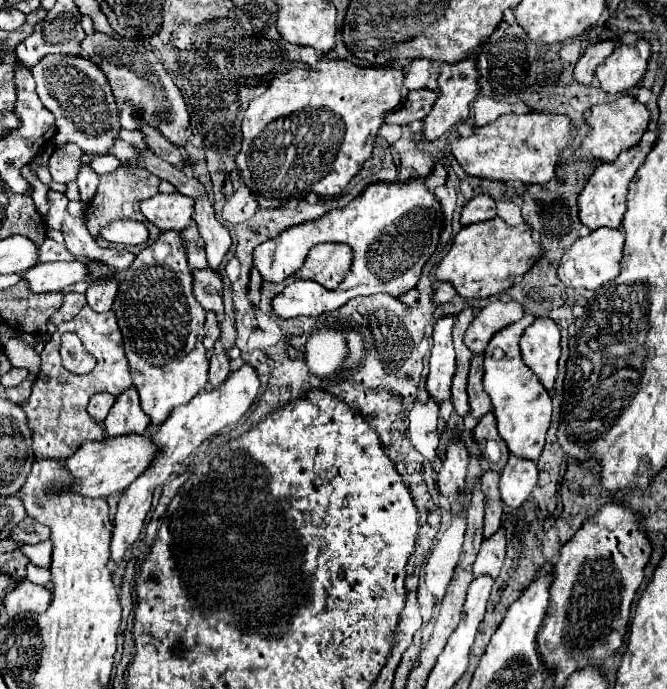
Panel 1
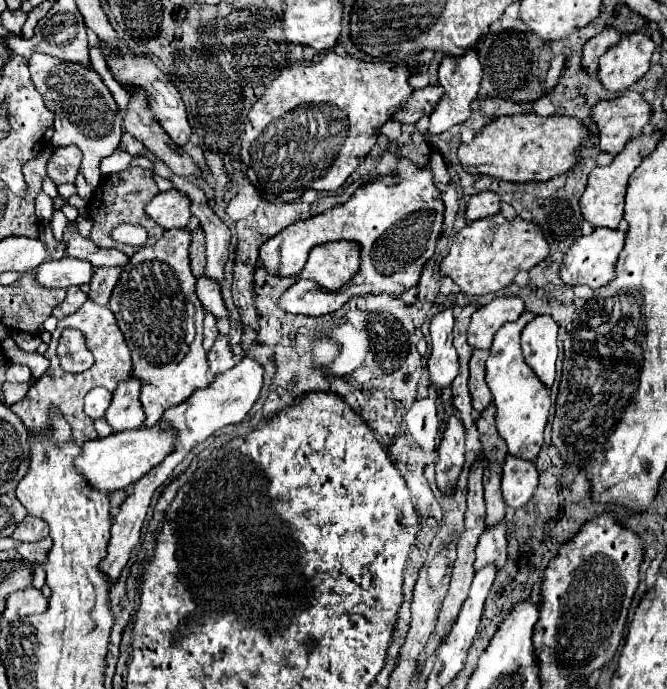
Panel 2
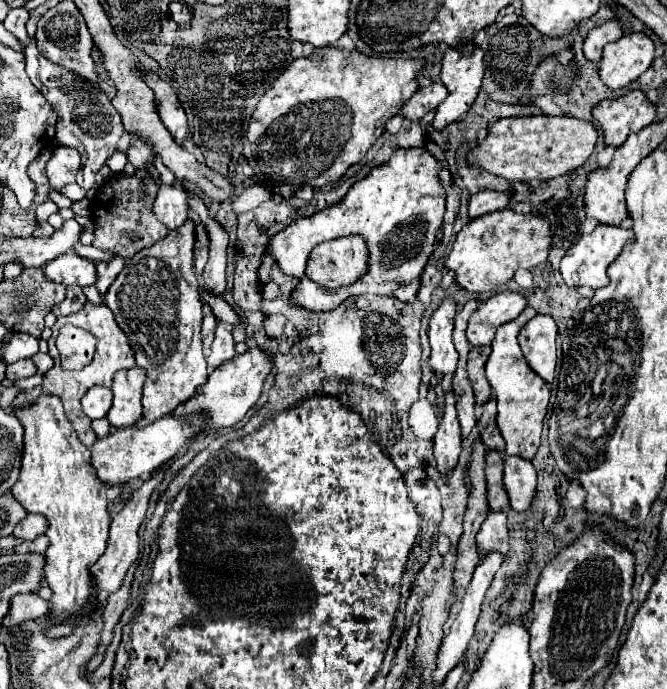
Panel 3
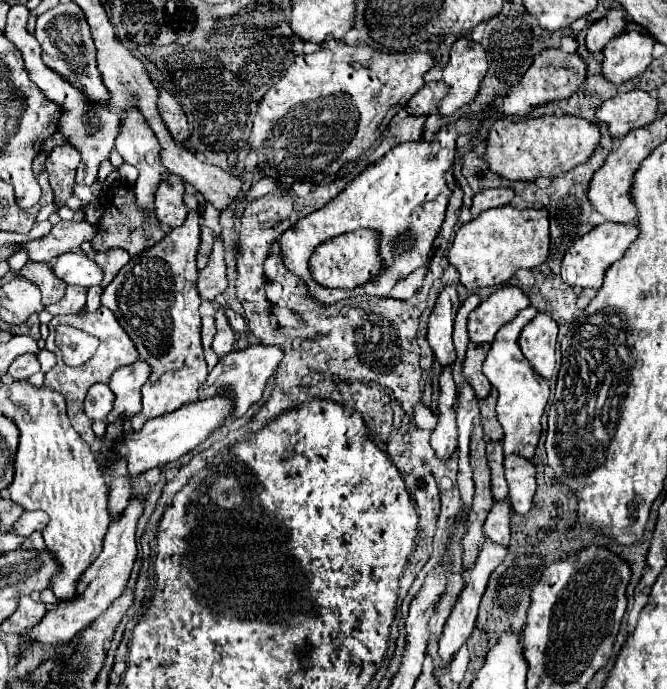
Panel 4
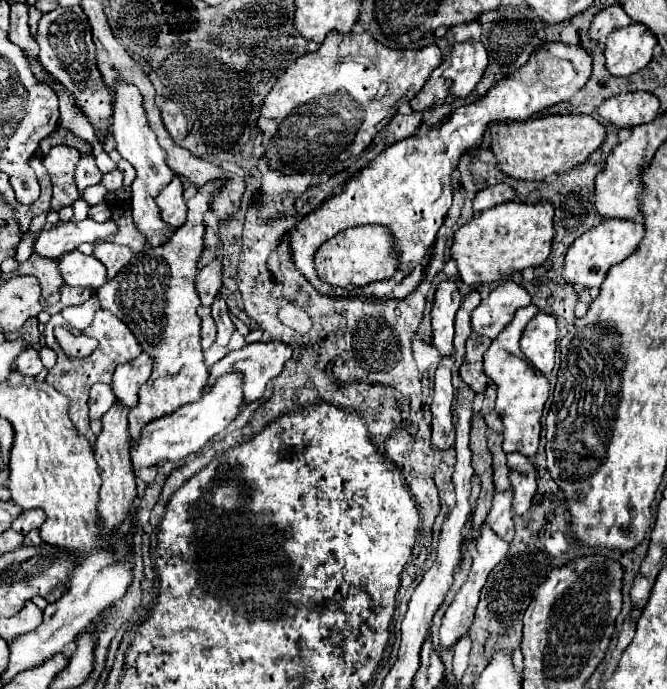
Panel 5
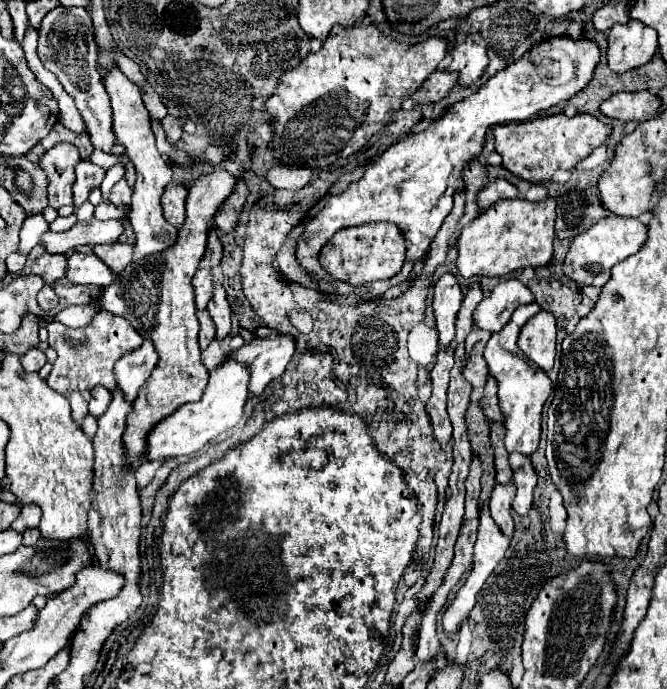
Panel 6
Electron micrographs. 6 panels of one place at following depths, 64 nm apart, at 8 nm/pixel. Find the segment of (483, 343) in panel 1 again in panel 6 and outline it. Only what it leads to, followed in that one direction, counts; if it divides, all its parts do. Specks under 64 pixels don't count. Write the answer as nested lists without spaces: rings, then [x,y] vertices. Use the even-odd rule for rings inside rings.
[[[516,278],[500,280],[496,288],[474,310],[474,324],[488,332],[498,332],[506,326],[512,312],[520,304],[534,302],[534,294]]]

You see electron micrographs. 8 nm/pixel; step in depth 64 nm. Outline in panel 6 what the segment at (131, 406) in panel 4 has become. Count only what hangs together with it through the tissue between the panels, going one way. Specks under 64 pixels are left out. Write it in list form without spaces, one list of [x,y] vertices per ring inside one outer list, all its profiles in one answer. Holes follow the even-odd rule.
[[[144,340],[140,348],[134,348],[132,352],[126,352],[116,362],[116,380],[122,388],[126,400],[134,400],[138,394],[138,388],[150,378],[150,372],[156,368],[158,356],[154,350],[154,344],[150,340]]]

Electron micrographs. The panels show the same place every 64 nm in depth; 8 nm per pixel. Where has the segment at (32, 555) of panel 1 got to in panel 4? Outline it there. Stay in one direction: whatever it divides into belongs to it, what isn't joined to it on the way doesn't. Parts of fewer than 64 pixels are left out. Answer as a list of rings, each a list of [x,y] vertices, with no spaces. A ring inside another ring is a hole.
[[[34,532],[32,536],[28,536],[24,542],[22,542],[22,548],[28,548],[28,550],[44,550],[44,540],[42,540],[42,534],[40,532]]]

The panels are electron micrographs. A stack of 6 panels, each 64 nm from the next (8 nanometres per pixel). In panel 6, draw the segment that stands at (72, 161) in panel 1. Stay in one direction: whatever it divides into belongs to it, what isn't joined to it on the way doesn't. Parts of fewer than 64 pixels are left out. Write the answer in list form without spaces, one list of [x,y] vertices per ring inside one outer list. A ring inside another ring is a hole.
[[[56,144],[42,154],[38,164],[48,176],[48,206],[58,210],[64,204],[72,204],[74,168],[78,162],[80,154],[72,144]]]

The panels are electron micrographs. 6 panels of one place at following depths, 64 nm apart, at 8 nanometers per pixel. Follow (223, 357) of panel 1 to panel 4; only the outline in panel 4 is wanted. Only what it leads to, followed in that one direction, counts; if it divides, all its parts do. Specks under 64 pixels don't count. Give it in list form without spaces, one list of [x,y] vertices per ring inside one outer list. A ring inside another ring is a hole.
[[[216,306],[216,314],[214,314],[214,318],[216,318],[218,334],[216,334],[214,342],[212,342],[212,348],[216,350],[216,354],[224,356],[224,354],[228,354],[228,352],[232,350],[232,344],[234,344],[236,334],[234,334],[232,326],[228,324],[228,318],[226,318],[226,312],[224,312],[222,306]]]

